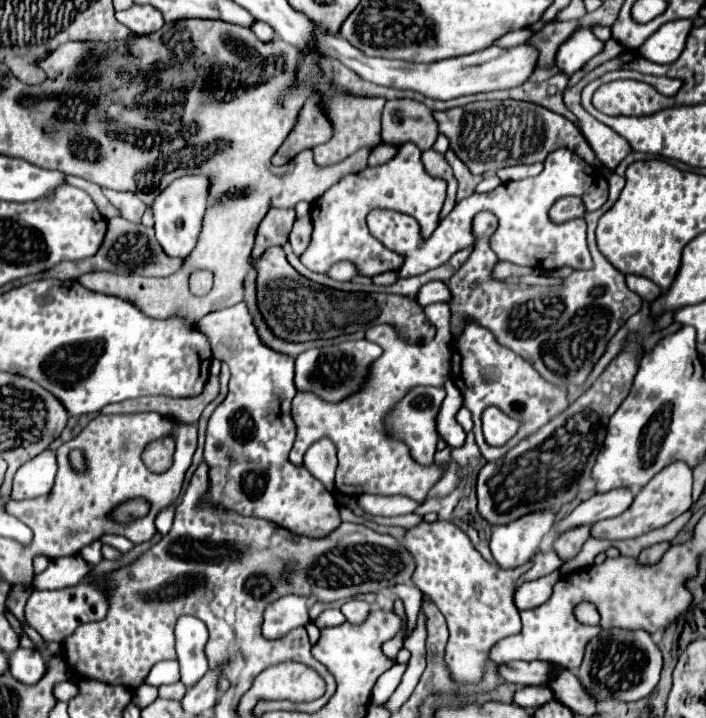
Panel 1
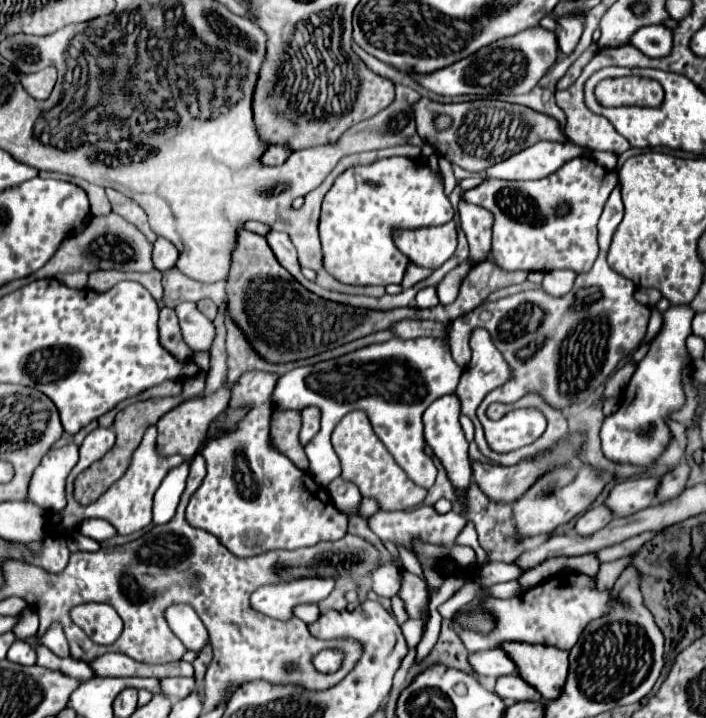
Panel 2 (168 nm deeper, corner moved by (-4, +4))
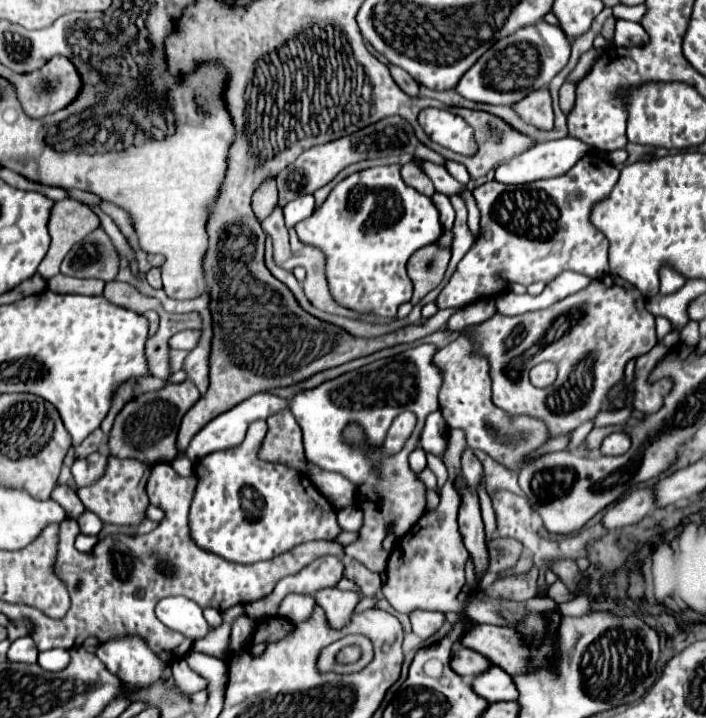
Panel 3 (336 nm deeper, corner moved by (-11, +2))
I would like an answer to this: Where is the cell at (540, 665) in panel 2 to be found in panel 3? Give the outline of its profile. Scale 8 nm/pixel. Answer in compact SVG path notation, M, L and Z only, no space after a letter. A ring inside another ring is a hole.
M475 625L467 637L461 637L461 643L487 657L509 675L527 673L539 665L547 665L549 655L553 653L549 641L539 649L529 649L519 633L497 625Z

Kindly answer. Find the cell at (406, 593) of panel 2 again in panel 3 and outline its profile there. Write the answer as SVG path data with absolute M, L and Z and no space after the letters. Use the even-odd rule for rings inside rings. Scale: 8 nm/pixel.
M449 431L447 433L447 453L443 453L443 463L451 473L447 483L439 489L439 505L419 517L419 521L429 521L429 529L433 529L435 537L429 537L429 529L419 529L415 526L407 535L399 537L395 541L395 547L390 552L383 581L383 597L391 603L391 607L399 613L409 614L413 609L427 609L427 611L455 611L461 607L457 601L457 595L463 587L465 575L465 563L469 559L469 553L463 545L459 527L457 527L457 511L461 505L461 493L455 487L455 481L459 479L459 455L467 447L465 433L463 431Z

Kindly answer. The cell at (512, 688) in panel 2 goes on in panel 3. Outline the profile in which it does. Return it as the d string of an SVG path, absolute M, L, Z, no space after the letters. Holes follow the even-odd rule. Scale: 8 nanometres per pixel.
M491 665L485 673L479 673L479 677L473 679L471 683L473 691L483 697L485 701L515 701L519 697L517 687L503 669Z

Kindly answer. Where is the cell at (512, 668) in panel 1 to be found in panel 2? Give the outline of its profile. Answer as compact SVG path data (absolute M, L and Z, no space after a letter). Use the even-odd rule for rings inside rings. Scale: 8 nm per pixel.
M502 649L472 653L470 655L470 665L482 677L504 677L504 675L518 673L516 663Z

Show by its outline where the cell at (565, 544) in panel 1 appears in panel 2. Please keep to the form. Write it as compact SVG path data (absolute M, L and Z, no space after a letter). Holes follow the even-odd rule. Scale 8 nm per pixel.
M590 507L588 511L584 511L576 523L574 523L574 531L578 535L592 535L594 531L602 529L604 523L608 523L610 519L614 519L614 515L606 509L606 507Z

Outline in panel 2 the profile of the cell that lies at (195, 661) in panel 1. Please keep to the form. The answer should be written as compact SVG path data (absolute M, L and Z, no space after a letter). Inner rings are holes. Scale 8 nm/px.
M172 605L166 609L166 621L170 625L170 629L174 631L174 635L184 643L184 647L188 651L194 651L194 653L200 653L210 637L208 637L208 631L202 623L202 619L196 615L196 611L190 607L190 605Z

